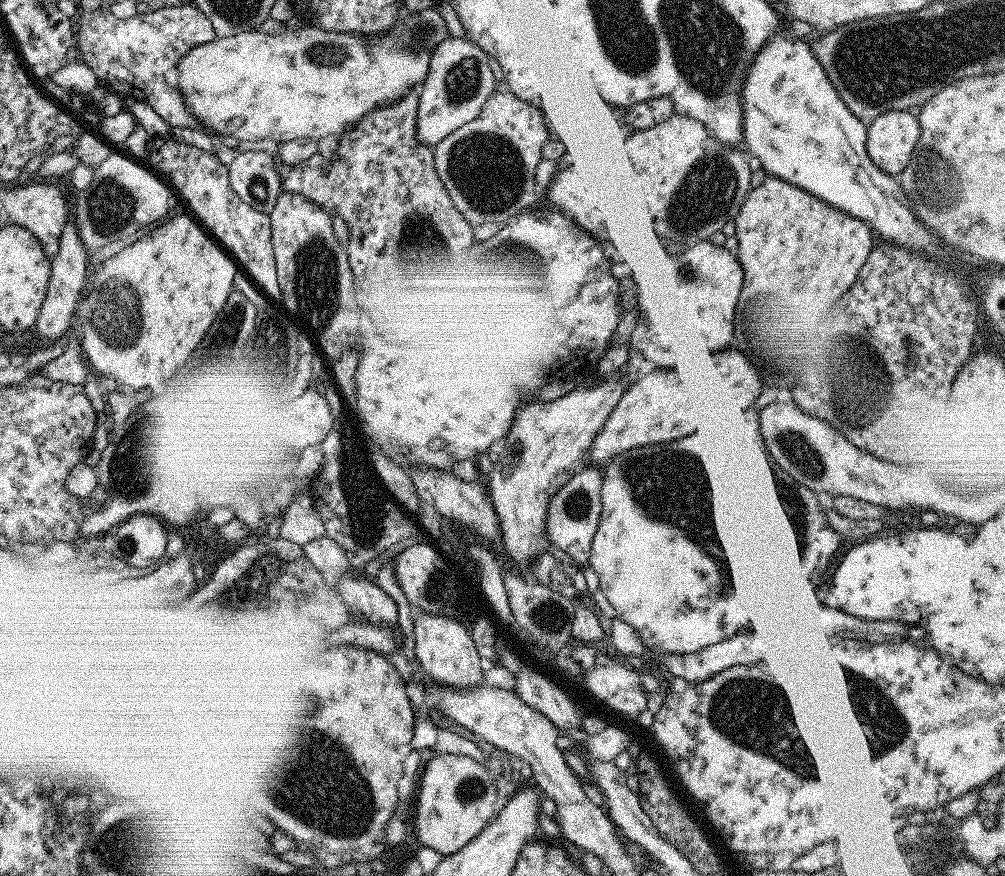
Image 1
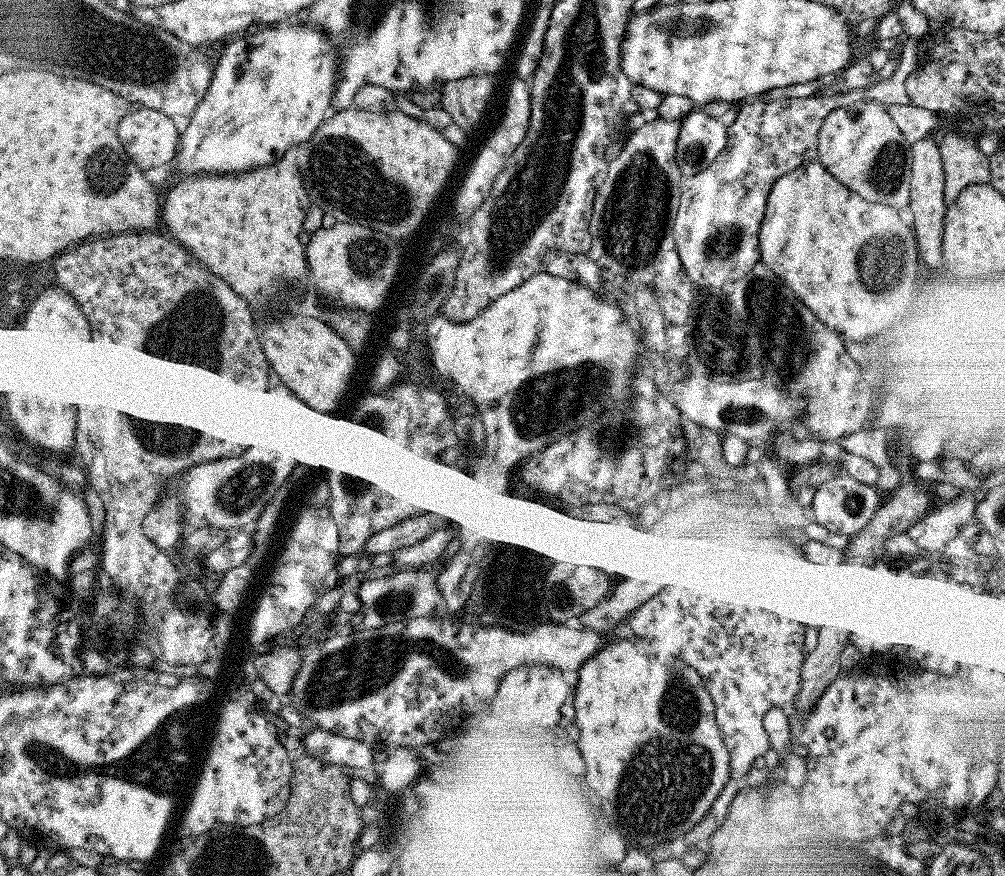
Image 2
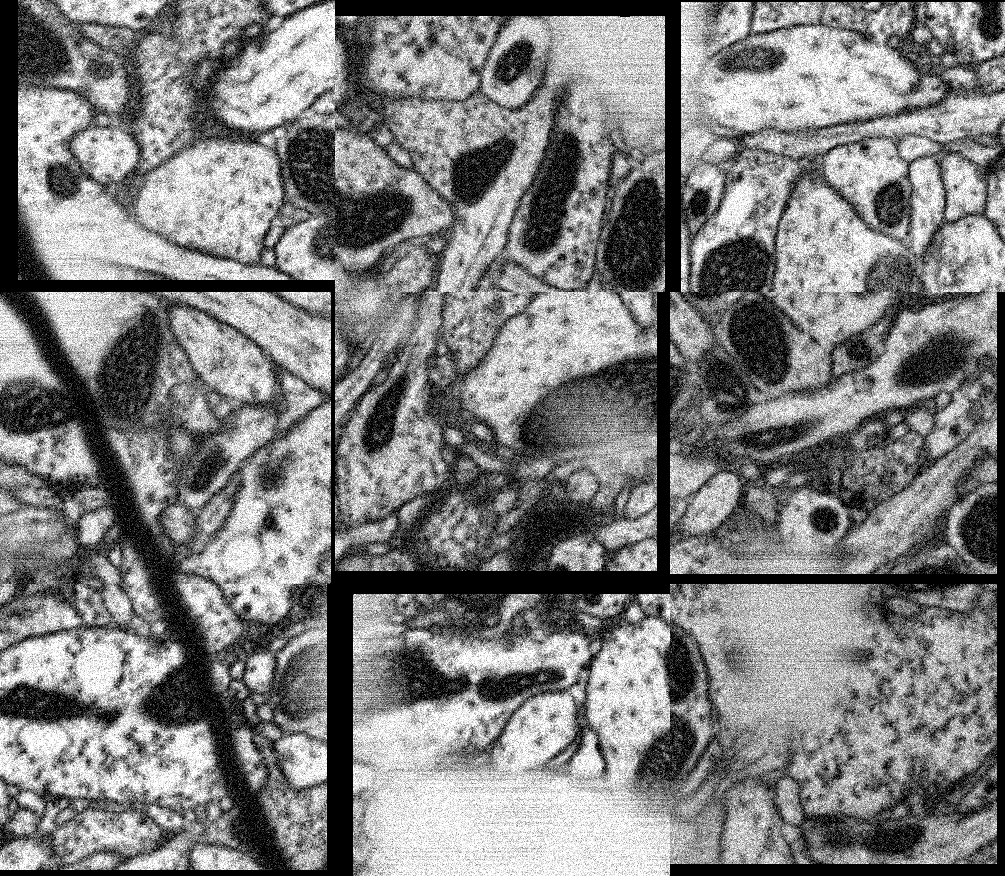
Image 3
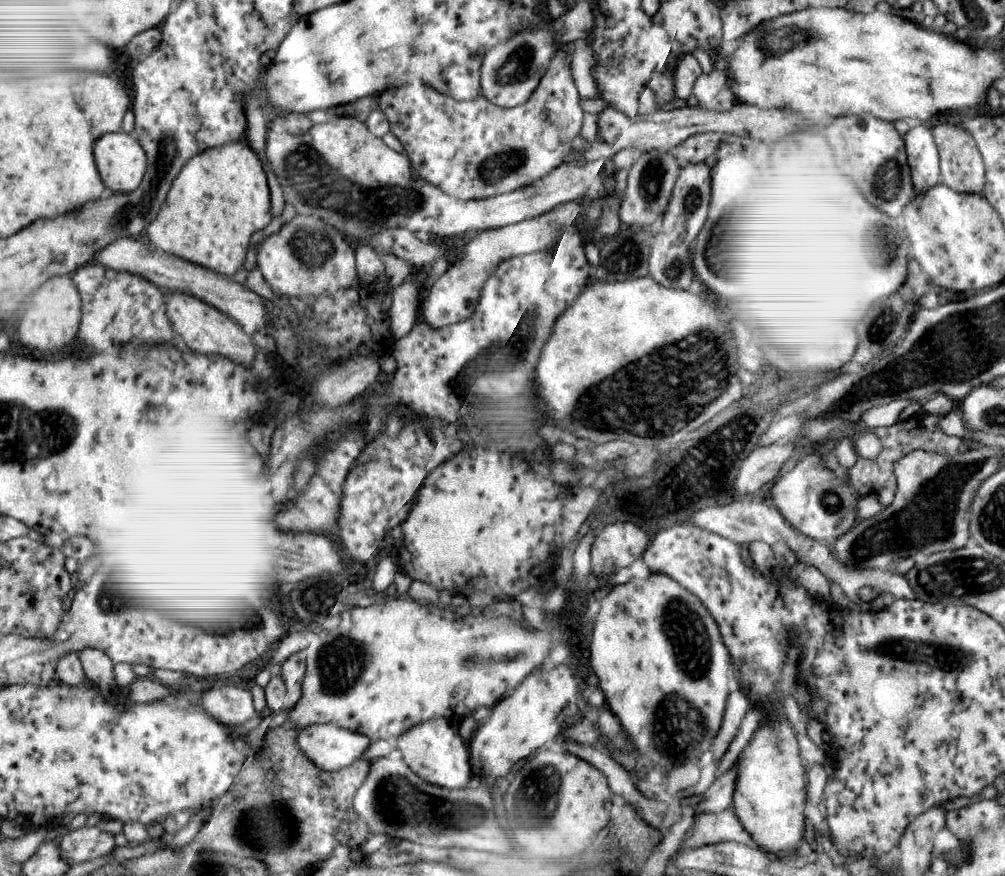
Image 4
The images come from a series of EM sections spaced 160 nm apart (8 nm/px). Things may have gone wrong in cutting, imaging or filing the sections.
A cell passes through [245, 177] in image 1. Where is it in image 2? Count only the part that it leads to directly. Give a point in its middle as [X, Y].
[701, 139]

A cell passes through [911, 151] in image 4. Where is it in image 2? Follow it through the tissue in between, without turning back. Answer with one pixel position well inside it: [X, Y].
[926, 185]

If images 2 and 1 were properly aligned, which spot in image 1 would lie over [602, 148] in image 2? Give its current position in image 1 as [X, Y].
[354, 196]

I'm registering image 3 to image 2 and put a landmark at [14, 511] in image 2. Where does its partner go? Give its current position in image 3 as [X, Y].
[28, 466]

